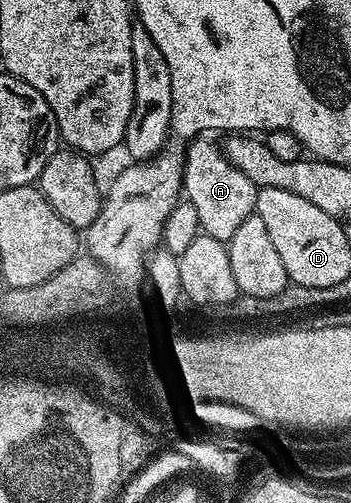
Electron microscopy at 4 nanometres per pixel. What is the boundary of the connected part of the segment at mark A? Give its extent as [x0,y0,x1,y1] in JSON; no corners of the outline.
[182,139,259,243]

